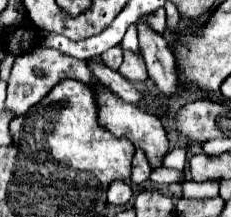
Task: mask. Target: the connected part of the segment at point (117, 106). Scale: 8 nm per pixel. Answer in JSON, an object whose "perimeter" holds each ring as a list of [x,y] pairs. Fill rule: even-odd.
{"perimeter":[[[113,95],[113,99],[109,103],[101,103],[101,105],[97,103],[97,113],[99,113],[99,125],[105,127],[107,131],[111,131],[111,135],[115,135],[115,137],[129,139],[135,149],[141,149],[145,153],[151,169],[157,169],[157,167],[163,165],[163,159],[161,157],[163,157],[163,153],[167,153],[169,141],[167,141],[167,133],[165,133],[159,117],[141,111],[133,103],[117,101],[115,95]]]}

